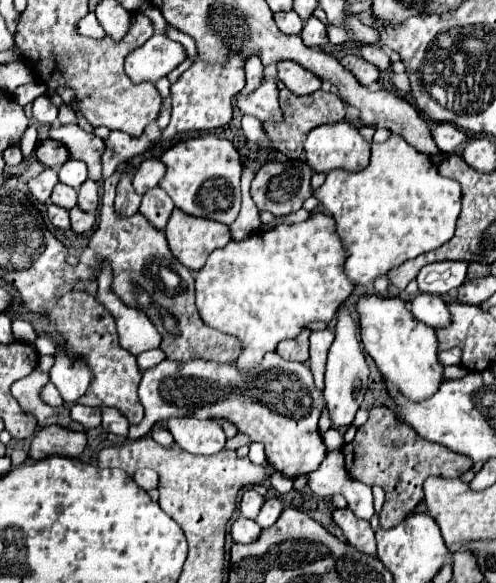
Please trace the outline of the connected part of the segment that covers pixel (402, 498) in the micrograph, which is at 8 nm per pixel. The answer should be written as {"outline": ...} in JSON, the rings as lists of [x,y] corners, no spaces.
{"outline":[[[388,407],[370,409],[368,421],[358,429],[354,441],[342,447],[342,455],[350,477],[370,487],[380,485],[386,491],[386,501],[380,511],[380,527],[384,529],[398,525],[408,513],[414,511],[414,507],[424,499],[422,483],[430,475],[460,477],[474,465],[470,457],[418,437],[418,433],[414,433],[408,425],[398,425]]]}

